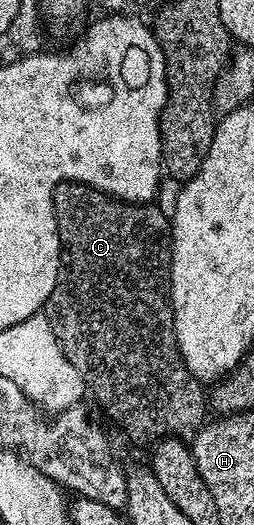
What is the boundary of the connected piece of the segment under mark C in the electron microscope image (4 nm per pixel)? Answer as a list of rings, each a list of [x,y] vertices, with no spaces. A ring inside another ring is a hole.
[[[64,180],[55,185],[51,197],[55,205],[55,219],[59,229],[59,275],[57,284],[53,284],[53,292],[49,296],[45,313],[49,320],[49,328],[53,328],[53,336],[57,336],[59,347],[63,354],[77,368],[83,377],[84,387],[103,405],[103,410],[115,422],[123,425],[123,430],[135,442],[154,444],[163,438],[190,439],[204,425],[209,414],[209,398],[205,393],[204,383],[194,378],[185,364],[179,351],[177,336],[175,335],[175,321],[171,307],[171,227],[169,219],[159,211],[155,204],[136,204],[133,202],[120,202],[118,198],[104,194],[93,186],[86,186],[84,182]]]

